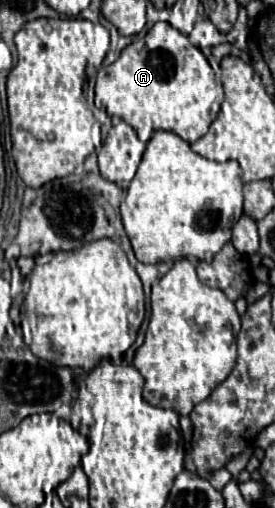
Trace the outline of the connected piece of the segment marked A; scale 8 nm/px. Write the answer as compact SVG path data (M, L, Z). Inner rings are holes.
M155 23L143 39L127 45L115 63L103 67L97 75L95 91L101 97L101 107L107 115L129 123L141 141L149 141L155 131L163 129L173 131L187 143L193 143L207 133L223 103L223 87L215 81L215 73L205 55L189 43L187 35L179 33L169 23Z

